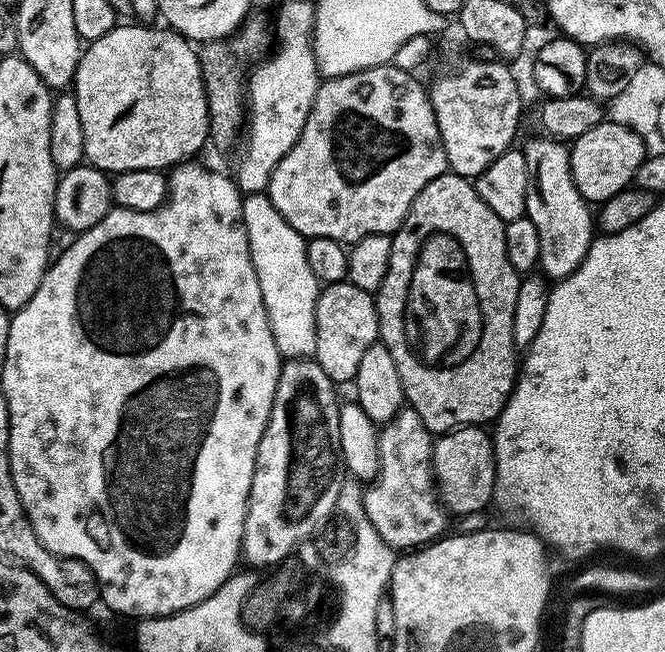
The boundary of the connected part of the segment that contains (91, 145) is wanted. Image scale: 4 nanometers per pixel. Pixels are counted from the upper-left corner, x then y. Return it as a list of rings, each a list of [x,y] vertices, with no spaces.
[[[120,22],[110,34],[91,41],[81,51],[70,85],[82,121],[84,160],[109,174],[126,170],[171,170],[177,164],[191,161],[195,157],[192,155],[209,143],[207,96],[197,49],[185,36],[179,36],[167,26],[152,27],[156,26]]]

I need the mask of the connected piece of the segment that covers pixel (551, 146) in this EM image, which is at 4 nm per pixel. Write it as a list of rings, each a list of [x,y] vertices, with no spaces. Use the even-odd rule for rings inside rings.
[[[536,134],[533,140],[522,145],[522,151],[528,163],[528,193],[524,210],[530,222],[538,226],[538,268],[549,281],[559,282],[582,266],[594,239],[594,212],[589,201],[582,198],[572,177],[572,158],[567,143]]]

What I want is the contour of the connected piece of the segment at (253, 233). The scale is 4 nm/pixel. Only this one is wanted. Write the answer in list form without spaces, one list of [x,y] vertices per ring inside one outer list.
[[[264,192],[244,196],[243,222],[275,345],[285,359],[309,359],[317,348],[316,310],[322,285],[310,268],[307,239],[282,218]]]

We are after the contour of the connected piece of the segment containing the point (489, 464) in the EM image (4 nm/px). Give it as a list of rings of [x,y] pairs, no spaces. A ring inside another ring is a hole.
[[[480,426],[437,435],[432,446],[432,475],[436,478],[440,503],[449,513],[462,517],[485,511],[496,494],[496,455],[491,435]]]

